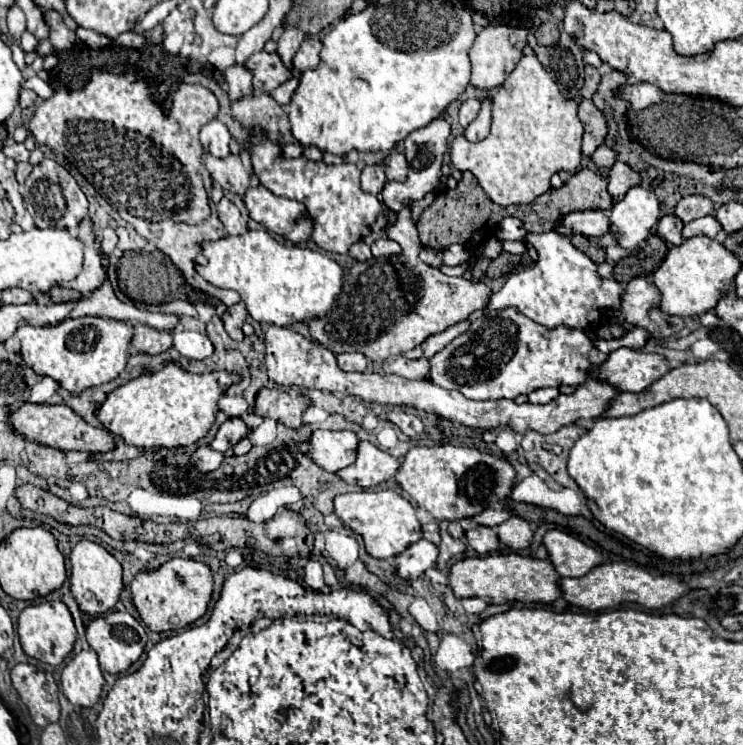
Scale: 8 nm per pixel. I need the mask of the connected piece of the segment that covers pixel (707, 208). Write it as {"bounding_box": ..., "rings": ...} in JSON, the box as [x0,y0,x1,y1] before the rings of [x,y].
{"bounding_box":[674,195,714,223],"rings":[[[688,195],[688,197],[680,199],[680,203],[676,205],[676,211],[674,211],[674,215],[680,217],[684,223],[690,223],[692,219],[712,215],[712,213],[714,213],[714,203],[704,195]]]}

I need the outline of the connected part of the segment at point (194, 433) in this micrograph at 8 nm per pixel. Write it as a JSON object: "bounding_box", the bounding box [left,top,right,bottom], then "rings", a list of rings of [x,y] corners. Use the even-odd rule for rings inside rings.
{"bounding_box":[98,363,242,449],"rings":[[[168,363],[162,371],[132,379],[108,393],[108,399],[102,403],[98,417],[112,435],[118,435],[126,443],[140,449],[192,445],[208,435],[212,423],[216,421],[220,397],[228,391],[230,385],[240,383],[240,379],[242,375],[236,371],[222,369],[196,375],[184,371],[176,363]]]}

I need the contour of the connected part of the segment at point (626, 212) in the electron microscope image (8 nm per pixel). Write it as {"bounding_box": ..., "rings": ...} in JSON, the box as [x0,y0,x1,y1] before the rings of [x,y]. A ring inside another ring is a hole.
{"bounding_box":[610,185,660,249],"rings":[[[636,185],[610,209],[610,221],[618,243],[634,249],[648,239],[650,229],[660,221],[660,201],[654,191]]]}

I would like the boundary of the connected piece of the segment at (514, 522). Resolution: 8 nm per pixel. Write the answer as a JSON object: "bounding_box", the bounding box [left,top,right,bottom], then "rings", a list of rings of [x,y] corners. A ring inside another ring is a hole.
{"bounding_box":[496,515,534,551],"rings":[[[516,515],[510,517],[508,521],[504,521],[502,525],[498,525],[496,533],[500,537],[500,543],[504,543],[506,547],[516,549],[516,551],[528,549],[534,539],[534,531],[530,529],[530,523]]]}

